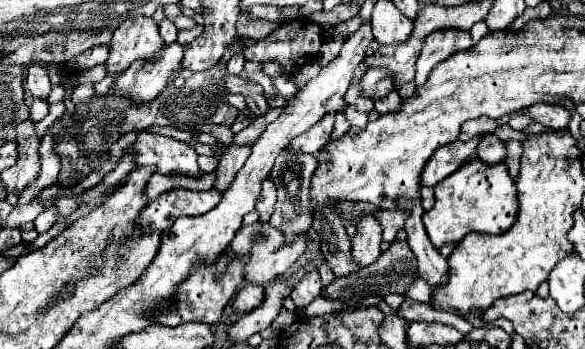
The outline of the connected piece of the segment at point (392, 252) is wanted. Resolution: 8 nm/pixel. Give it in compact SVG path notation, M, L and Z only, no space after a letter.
M393 242L387 252L381 254L381 258L374 264L361 268L359 272L339 276L335 278L329 286L323 288L323 298L327 300L341 300L341 302L359 302L367 296L377 296L385 298L387 294L405 294L407 288L415 282L417 278L417 261L407 242Z

